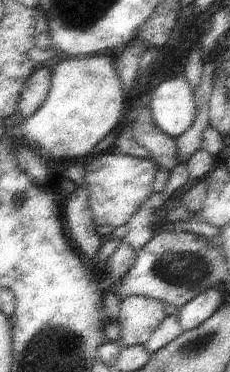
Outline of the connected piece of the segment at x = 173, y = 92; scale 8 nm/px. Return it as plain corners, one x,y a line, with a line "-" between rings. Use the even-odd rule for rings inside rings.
184,77
162,81
150,95
152,119
172,139
184,135
196,121
196,91
188,87
188,81

